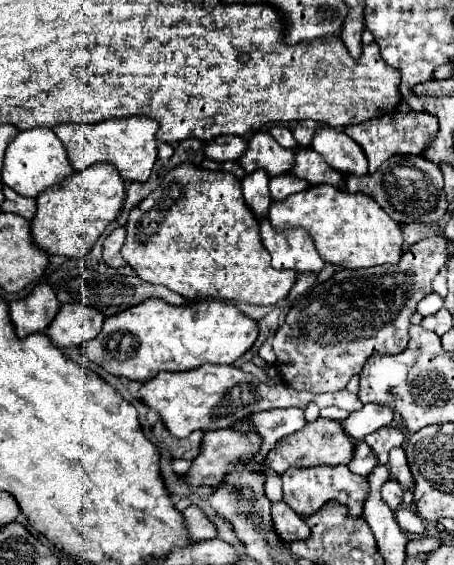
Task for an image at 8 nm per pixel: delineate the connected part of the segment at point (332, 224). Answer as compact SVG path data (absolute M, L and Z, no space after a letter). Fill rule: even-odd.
M314 185L308 187L302 193L294 193L292 197L286 197L284 201L274 201L268 209L268 221L274 227L274 231L282 233L286 229L306 229L310 237L316 243L318 255L332 265L340 265L346 269L360 269L360 267L374 267L374 265L394 265L400 261L402 255L402 231L400 225L388 217L388 213L372 199L364 197L362 193L348 193L340 191L332 185Z

